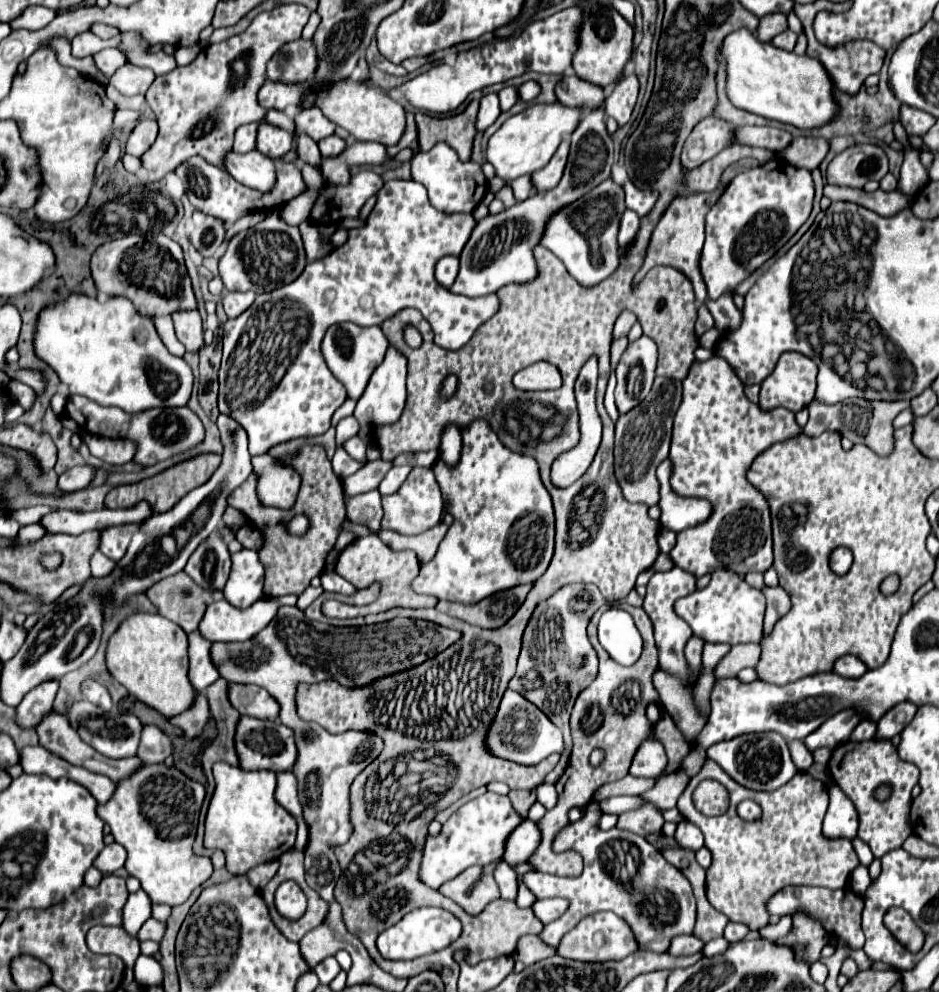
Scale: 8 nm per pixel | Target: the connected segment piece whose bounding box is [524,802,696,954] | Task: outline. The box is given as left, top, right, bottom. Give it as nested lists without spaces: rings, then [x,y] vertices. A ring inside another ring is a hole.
[[[590,802],[584,816],[578,822],[564,826],[552,842],[552,850],[574,850],[584,858],[584,872],[578,878],[562,878],[536,870],[524,874],[524,884],[536,898],[558,896],[570,902],[562,918],[546,924],[538,938],[544,944],[556,948],[558,940],[562,940],[562,936],[572,930],[586,914],[608,910],[626,920],[640,950],[662,954],[668,950],[674,936],[690,934],[694,930],[696,902],[692,886],[686,876],[670,862],[666,862],[660,850],[648,844],[642,836],[618,828],[612,828],[608,832],[598,830],[598,816],[600,814],[598,810],[594,810],[594,802]],[[626,870],[632,870],[630,876],[626,876]]]

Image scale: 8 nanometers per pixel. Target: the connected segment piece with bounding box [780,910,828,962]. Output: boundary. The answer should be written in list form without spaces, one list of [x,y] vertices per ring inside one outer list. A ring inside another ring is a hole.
[[[798,910],[796,914],[792,914],[792,932],[780,940],[780,944],[786,944],[786,946],[798,944],[798,942],[808,944],[810,962],[816,962],[820,958],[820,950],[828,942],[828,934],[822,928],[820,920],[808,916],[804,910]]]

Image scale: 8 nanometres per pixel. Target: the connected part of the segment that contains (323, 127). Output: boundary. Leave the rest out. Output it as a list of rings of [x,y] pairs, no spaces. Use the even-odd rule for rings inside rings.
[[[314,106],[298,110],[294,122],[296,122],[296,126],[300,130],[304,130],[315,142],[319,142],[322,138],[326,138],[326,136],[332,136],[334,134],[334,128],[336,128],[334,122],[330,122],[322,114],[322,110],[320,108],[314,108]]]

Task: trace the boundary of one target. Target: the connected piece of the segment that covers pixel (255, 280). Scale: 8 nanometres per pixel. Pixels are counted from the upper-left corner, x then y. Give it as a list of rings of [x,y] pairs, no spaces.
[[[270,210],[256,228],[240,232],[230,240],[228,250],[220,260],[220,278],[226,290],[252,290],[262,294],[294,282],[304,266],[306,254],[298,228],[284,224],[278,218],[278,210]]]

